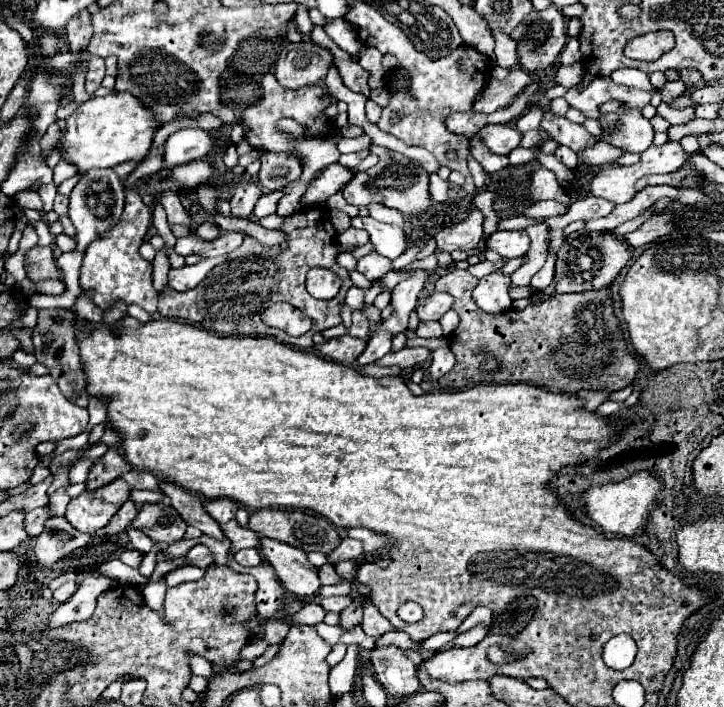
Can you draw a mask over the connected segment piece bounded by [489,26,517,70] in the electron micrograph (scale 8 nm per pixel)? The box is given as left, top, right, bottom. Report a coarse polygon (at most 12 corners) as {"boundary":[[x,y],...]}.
{"boundary":[[493,30],[495,54],[501,68],[515,68],[515,42]]}

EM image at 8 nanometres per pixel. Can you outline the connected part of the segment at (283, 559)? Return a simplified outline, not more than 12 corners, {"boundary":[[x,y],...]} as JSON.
{"boundary":[[261,538],[261,554],[289,592],[319,592],[319,568],[305,552]]}

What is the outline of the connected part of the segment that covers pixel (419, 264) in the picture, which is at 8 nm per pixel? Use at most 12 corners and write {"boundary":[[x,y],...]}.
{"boundary":[[434,254],[417,260],[399,271],[417,268],[433,270],[438,266]]}

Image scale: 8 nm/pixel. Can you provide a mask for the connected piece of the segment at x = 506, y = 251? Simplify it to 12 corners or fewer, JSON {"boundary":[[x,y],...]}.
{"boundary":[[499,230],[485,238],[485,248],[503,258],[529,250],[523,230]]}

